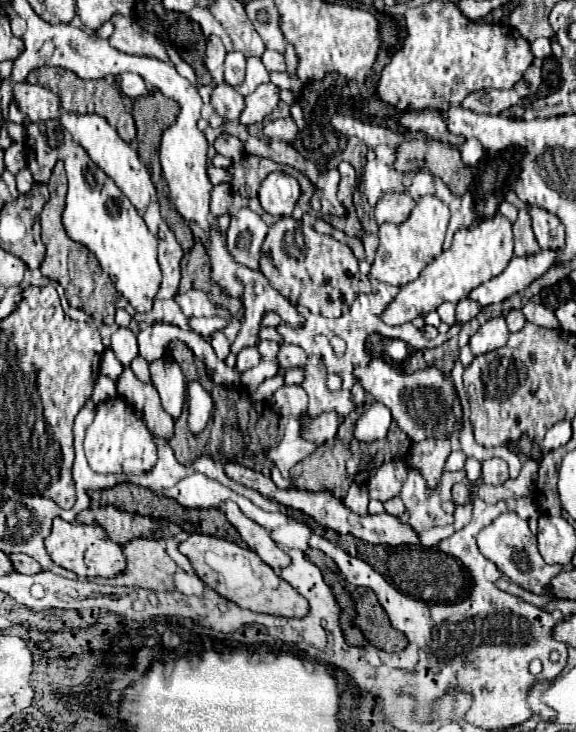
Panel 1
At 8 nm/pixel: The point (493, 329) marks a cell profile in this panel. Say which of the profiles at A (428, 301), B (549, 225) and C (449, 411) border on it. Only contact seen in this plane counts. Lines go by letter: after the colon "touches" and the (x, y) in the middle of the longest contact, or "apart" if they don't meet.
A: apart
B: apart
C: apart

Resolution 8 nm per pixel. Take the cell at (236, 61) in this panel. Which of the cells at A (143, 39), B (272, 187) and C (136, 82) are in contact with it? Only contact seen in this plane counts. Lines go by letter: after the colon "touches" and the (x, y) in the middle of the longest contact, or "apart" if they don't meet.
A: apart
B: apart
C: apart

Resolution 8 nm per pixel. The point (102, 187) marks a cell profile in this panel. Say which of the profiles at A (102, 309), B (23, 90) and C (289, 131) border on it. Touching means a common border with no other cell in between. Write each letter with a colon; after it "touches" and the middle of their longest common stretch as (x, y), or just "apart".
A: touches (67, 232)
B: touches (44, 119)
C: apart

